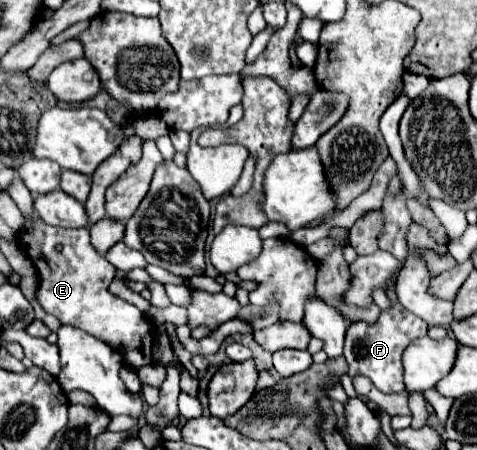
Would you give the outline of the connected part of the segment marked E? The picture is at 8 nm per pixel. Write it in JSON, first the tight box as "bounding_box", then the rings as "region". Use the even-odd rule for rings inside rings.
{"bounding_box":[17,216,157,370],"region":[[[33,216],[33,220],[25,220],[21,226],[17,242],[35,266],[35,298],[45,312],[57,316],[61,324],[81,328],[87,334],[103,340],[107,346],[115,348],[123,356],[123,362],[133,370],[153,364],[153,346],[157,336],[155,324],[151,324],[147,314],[143,314],[139,308],[109,292],[109,284],[117,270],[91,246],[87,228],[55,228],[41,222],[39,216]],[[57,244],[63,244],[63,252],[55,250]]]}

